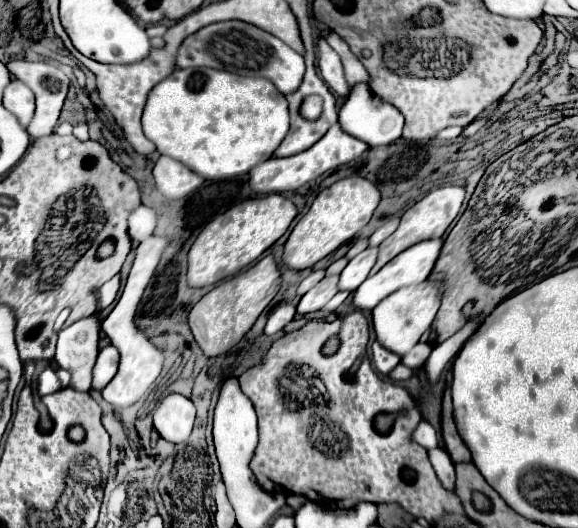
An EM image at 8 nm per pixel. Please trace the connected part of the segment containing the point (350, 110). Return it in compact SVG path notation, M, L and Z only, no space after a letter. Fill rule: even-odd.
M367 83L353 85L349 97L345 99L345 105L339 111L339 123L341 123L343 131L365 141L369 147L389 145L393 141L397 141L401 137L401 131L403 131L403 115L397 109L393 109L393 105L375 97Z

